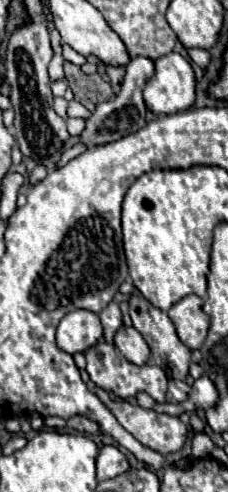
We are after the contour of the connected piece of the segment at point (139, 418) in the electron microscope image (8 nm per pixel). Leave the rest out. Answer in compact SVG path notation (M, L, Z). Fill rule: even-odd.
M89 383L89 389L111 409L111 413L117 417L121 427L125 431L129 431L145 447L149 447L157 453L163 453L163 455L177 453L177 451L183 449L185 439L187 439L187 427L179 417L171 417L171 415L165 415L165 413L155 413L153 409L149 411L149 409L143 409L139 405L131 405L129 401L123 401L123 399L113 399L107 391L103 391L103 389L99 389L97 385L91 385L91 383Z

